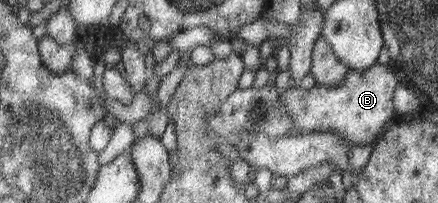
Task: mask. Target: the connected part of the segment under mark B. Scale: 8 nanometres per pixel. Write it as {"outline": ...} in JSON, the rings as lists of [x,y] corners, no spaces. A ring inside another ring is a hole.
{"outline":[[[392,63],[377,64],[366,71],[351,70],[338,87],[317,84],[308,90],[291,83],[281,94],[281,100],[293,115],[292,133],[336,132],[353,145],[377,141],[397,115],[395,93],[400,83],[404,83],[404,79],[400,79],[400,75],[391,68]]]}

